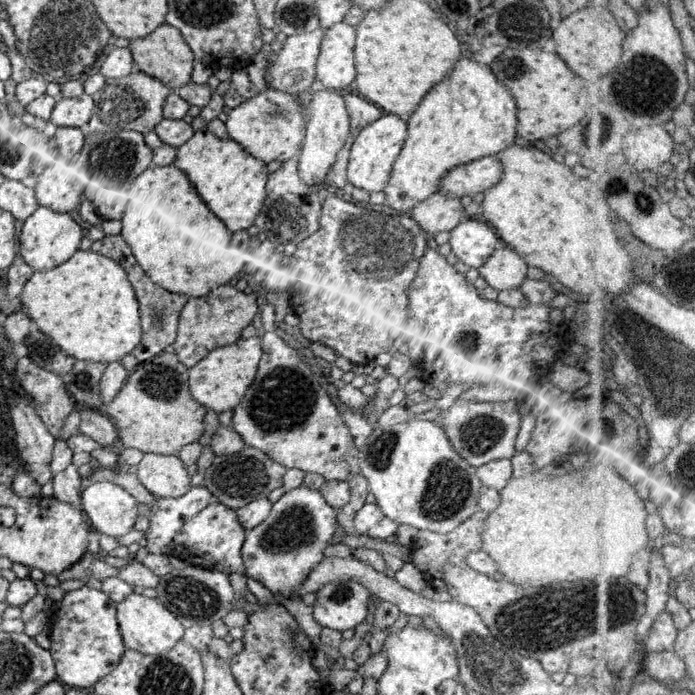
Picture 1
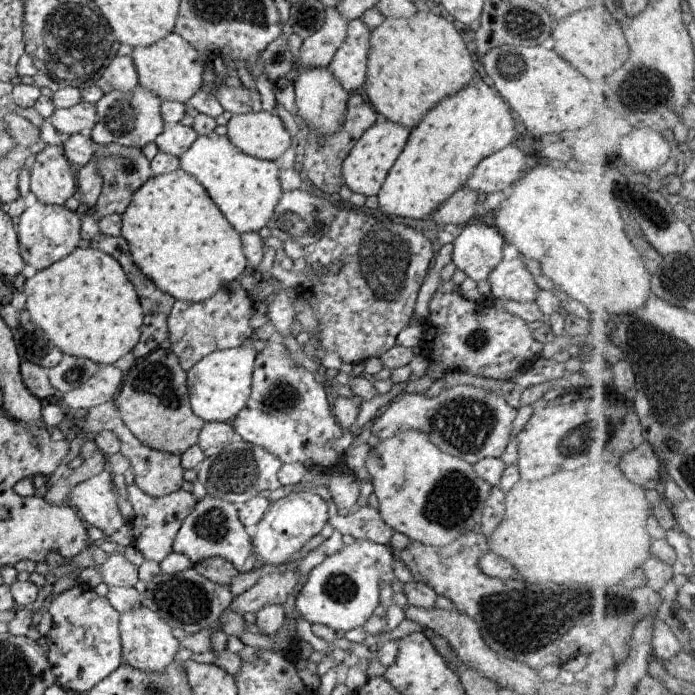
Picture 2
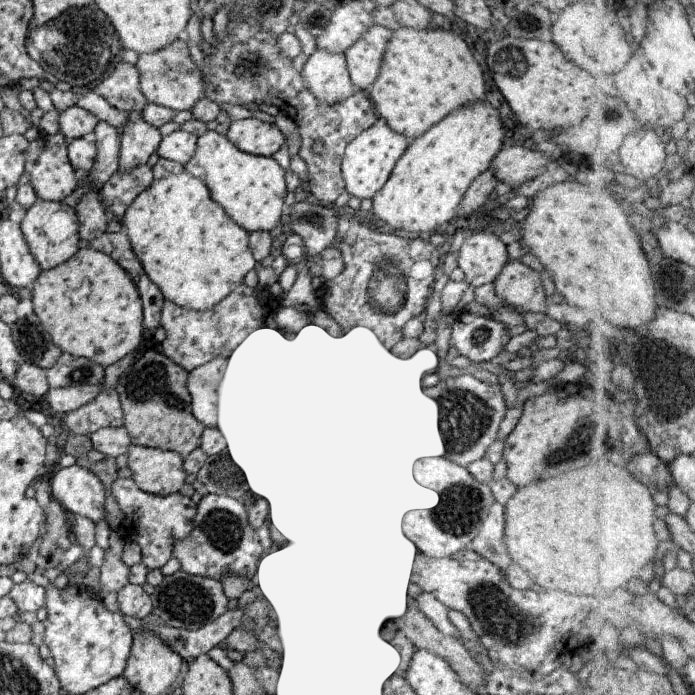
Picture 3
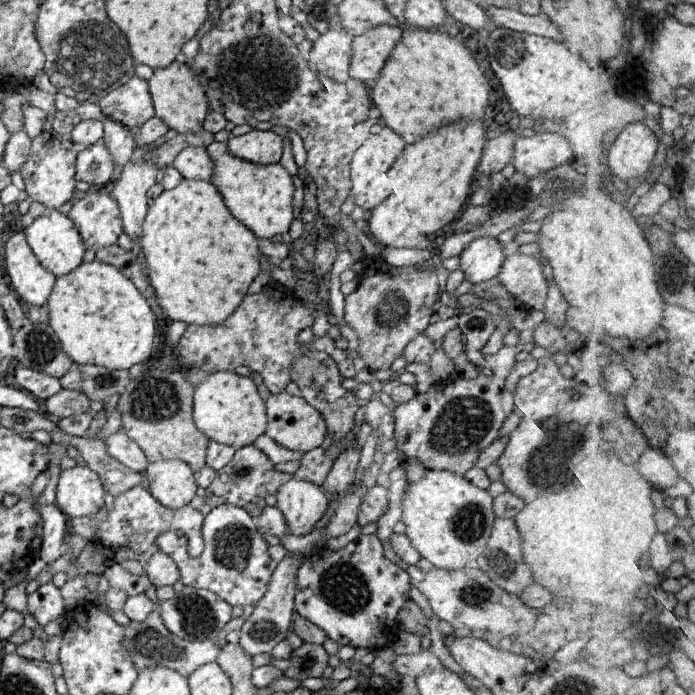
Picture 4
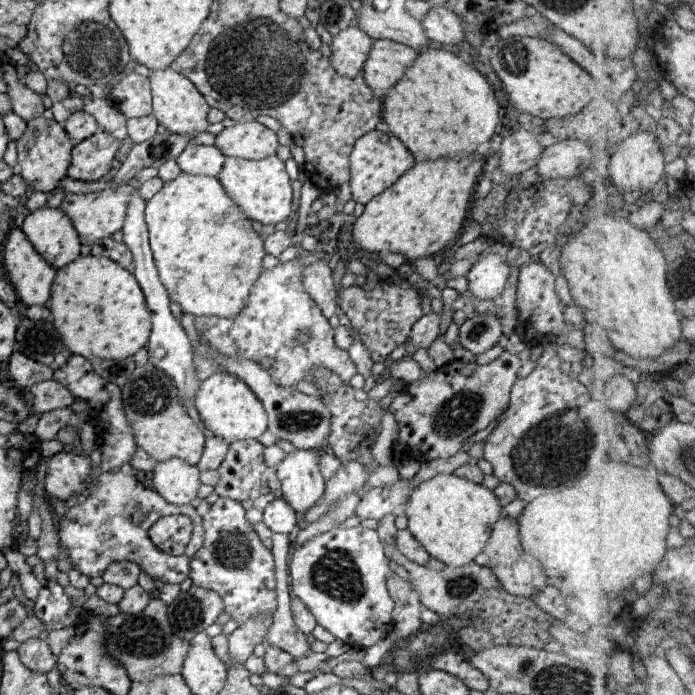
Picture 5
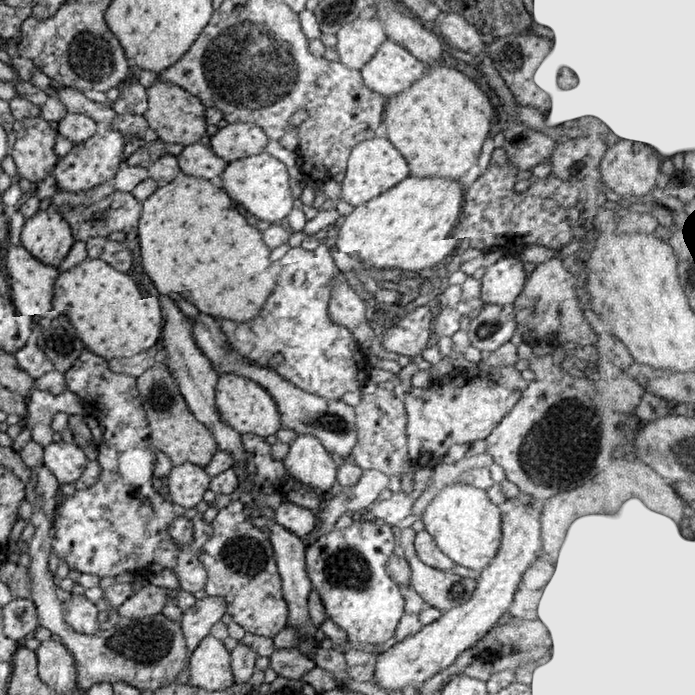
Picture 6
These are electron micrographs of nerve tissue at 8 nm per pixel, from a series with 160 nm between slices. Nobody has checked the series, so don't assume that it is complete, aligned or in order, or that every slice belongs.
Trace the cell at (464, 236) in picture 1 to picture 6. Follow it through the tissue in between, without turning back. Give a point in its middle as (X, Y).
(501, 284)

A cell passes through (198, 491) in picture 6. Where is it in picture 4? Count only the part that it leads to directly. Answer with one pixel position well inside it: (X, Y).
(171, 482)

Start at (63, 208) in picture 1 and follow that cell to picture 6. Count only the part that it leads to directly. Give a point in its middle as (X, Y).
(33, 155)

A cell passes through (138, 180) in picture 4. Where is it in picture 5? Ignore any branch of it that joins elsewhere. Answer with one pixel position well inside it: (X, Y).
(169, 348)

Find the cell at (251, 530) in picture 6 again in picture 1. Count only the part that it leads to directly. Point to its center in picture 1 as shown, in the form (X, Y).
(215, 537)

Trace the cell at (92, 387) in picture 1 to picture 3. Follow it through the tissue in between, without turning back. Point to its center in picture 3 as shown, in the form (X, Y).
(69, 372)

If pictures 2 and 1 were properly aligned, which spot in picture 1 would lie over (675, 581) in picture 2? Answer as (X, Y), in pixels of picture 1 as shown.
(679, 583)

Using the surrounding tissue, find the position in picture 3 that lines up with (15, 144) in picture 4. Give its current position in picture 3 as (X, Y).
(10, 136)

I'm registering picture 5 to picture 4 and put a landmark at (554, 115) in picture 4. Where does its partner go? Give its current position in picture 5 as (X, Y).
(559, 123)

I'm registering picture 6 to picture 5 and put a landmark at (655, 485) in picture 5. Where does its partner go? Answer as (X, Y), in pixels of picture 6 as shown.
(663, 483)

